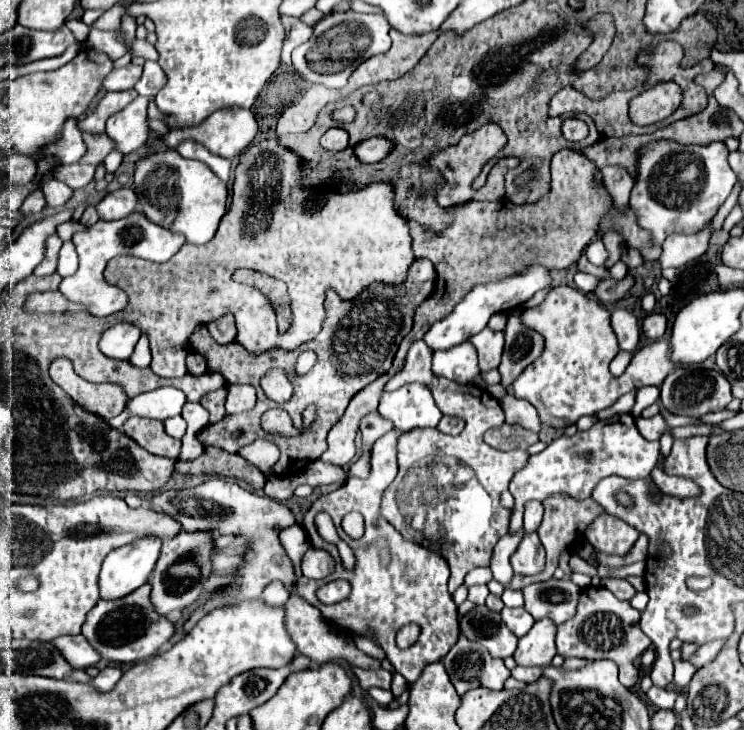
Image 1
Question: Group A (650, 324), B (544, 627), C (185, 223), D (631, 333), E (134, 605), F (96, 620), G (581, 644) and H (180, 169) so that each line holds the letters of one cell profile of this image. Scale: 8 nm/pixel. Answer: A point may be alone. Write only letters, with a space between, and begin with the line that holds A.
A
B
C H
D
E F
G

